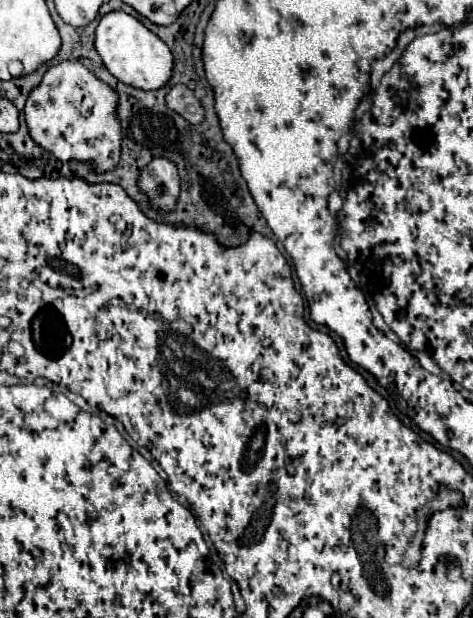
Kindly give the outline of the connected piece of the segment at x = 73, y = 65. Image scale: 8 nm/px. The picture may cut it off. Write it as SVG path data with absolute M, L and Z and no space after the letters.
M65 60L51 66L43 82L31 92L25 104L25 120L31 138L53 152L61 162L97 160L97 172L113 170L121 154L121 126L115 116L117 94L81 62Z

